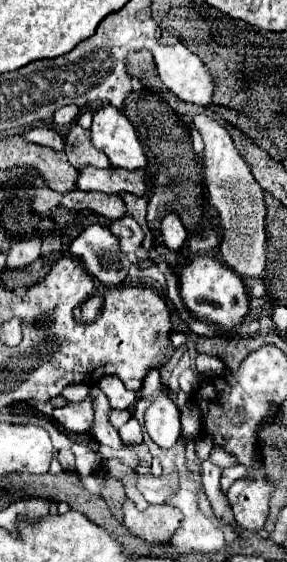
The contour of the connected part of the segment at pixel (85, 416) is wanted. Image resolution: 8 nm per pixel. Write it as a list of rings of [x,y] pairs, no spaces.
[[[84,400],[80,404],[68,404],[64,408],[56,408],[52,412],[52,418],[56,422],[60,422],[68,432],[72,434],[84,434],[94,420],[94,408],[92,408],[92,400]]]

